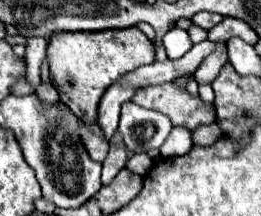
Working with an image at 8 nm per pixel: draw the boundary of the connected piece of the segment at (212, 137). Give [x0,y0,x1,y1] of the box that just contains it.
[192,122,223,146]

